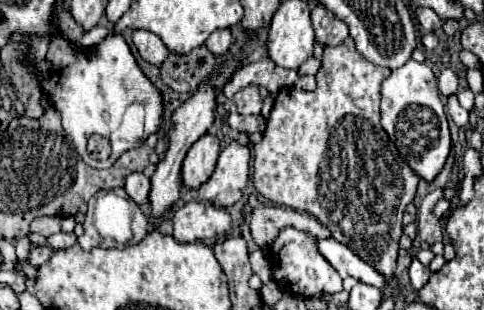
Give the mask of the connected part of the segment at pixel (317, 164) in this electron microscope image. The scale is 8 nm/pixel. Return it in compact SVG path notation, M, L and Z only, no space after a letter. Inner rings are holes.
M352 37L336 47L324 47L322 67L316 73L316 89L302 91L284 87L276 95L274 107L266 117L262 141L254 145L254 187L266 199L306 211L326 225L332 237L386 277L392 277L402 235L402 213L412 203L418 177L396 151L380 125L380 85L390 75L388 67L374 65L356 51Z

